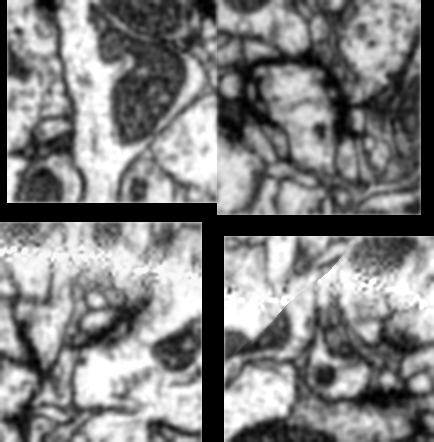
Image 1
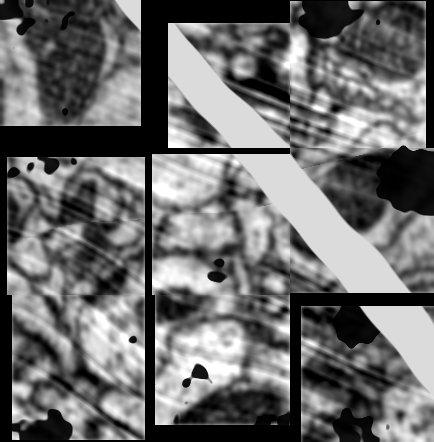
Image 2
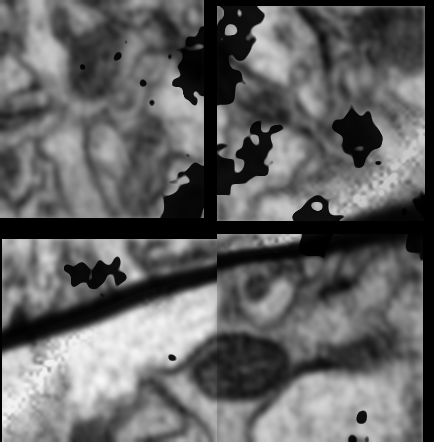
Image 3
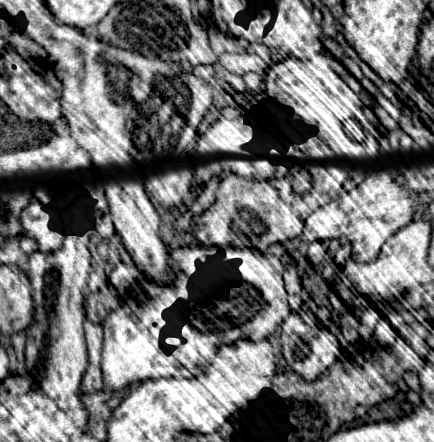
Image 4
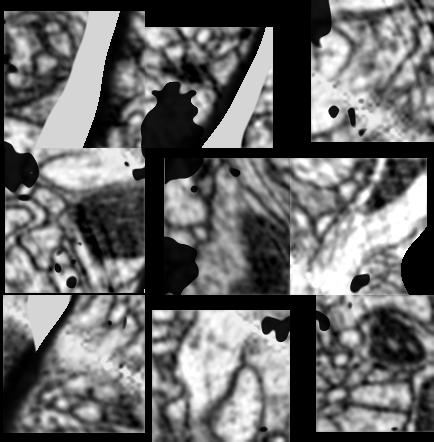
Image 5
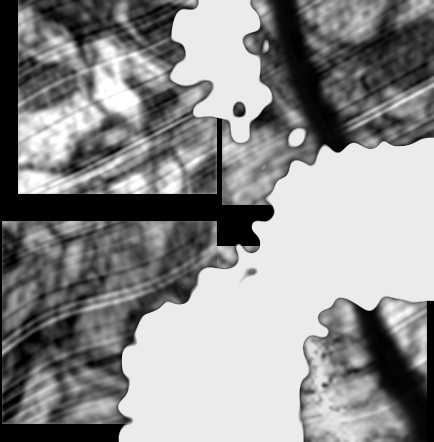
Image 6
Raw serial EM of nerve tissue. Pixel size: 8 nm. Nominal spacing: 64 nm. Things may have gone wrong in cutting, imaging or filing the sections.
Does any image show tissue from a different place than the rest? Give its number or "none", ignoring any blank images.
5

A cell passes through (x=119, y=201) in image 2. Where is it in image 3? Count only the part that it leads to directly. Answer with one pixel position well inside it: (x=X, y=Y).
(x=108, y=152)

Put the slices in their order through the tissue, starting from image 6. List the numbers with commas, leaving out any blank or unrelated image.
6, 3, 4, 1, 2

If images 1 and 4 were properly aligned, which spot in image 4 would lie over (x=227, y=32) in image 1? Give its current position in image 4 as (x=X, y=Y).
(x=245, y=35)

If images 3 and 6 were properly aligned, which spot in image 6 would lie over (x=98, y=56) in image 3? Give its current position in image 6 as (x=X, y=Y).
(x=168, y=101)

